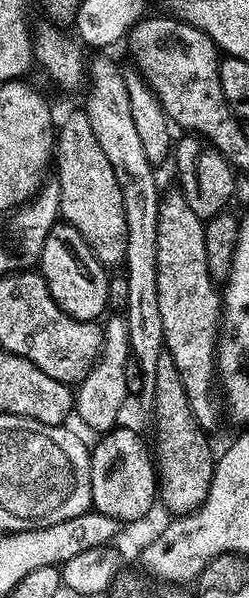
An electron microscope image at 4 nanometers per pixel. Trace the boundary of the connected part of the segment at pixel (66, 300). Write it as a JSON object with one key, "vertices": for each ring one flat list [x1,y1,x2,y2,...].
{"vertices":[[59,221,48,233,48,241,44,241,40,260,40,274,44,277,56,305,60,305,64,313,68,313,74,319,98,321,103,318,102,310,110,303,110,275,71,223]]}

